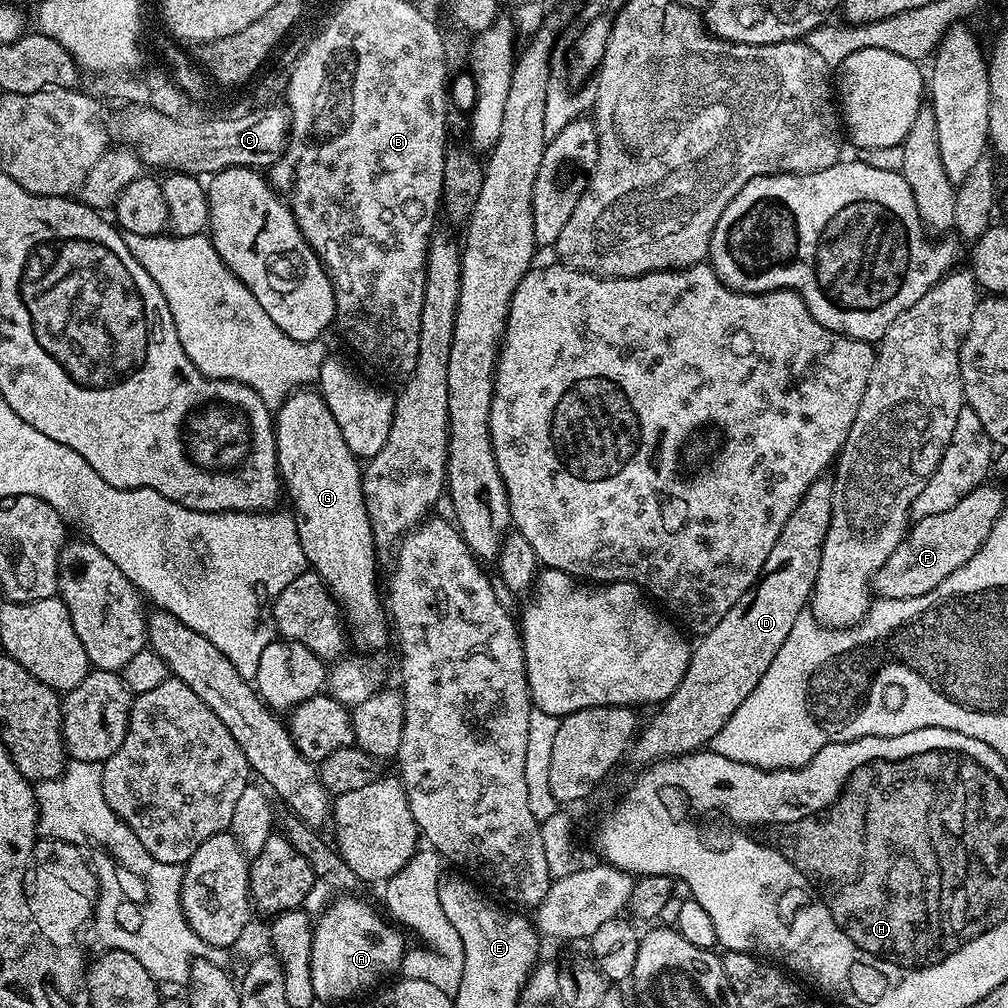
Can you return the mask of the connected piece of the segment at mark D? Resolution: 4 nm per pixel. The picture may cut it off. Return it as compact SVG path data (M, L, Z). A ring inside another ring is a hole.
M821 478L812 483L810 490L806 490L806 494L798 502L798 506L794 506L794 514L790 514L786 526L782 526L782 534L778 534L778 542L774 542L774 546L770 549L770 555L768 555L766 562L762 566L760 577L748 587L746 594L742 594L742 598L738 598L738 602L734 602L734 606L730 606L726 618L722 618L722 622L718 622L718 626L714 626L714 630L705 632L699 637L700 645L695 645L692 648L692 657L678 690L674 690L674 694L670 694L670 698L659 705L657 712L660 713L645 728L643 725L642 731L635 737L634 743L631 745L630 760L632 756L634 763L640 764L639 766L647 766L656 763L658 760L669 760L671 756L684 756L687 752L701 751L705 746L711 745L712 739L722 730L722 726L726 726L730 714L734 714L734 710L738 710L738 706L742 706L742 702L746 702L746 698L750 698L754 686L758 686L758 682L762 682L762 674L766 674L766 670L770 670L770 662L774 662L774 654L778 654L778 650L782 650L782 642L786 642L798 614L802 614L806 610L806 605L809 603L818 578L818 566L822 566L822 546L826 542L826 530L830 530L831 513L832 481L828 478Z

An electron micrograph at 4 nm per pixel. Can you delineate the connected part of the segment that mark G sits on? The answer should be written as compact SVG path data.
M301 386L292 391L280 403L274 412L276 425L276 465L280 471L280 479L286 489L286 496L292 499L291 511L296 518L298 538L302 542L304 559L322 577L328 591L340 605L346 617L350 636L356 639L357 649L376 650L388 644L390 624L386 612L380 609L382 604L382 588L376 585L376 539L370 526L370 518L366 510L366 502L362 494L362 464L358 457L346 446L346 438L342 438L342 430L338 430L338 422L334 422L334 414L330 414L327 399L319 391L308 386Z

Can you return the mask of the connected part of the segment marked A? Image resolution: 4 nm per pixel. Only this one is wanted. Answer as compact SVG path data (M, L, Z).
M356 894L337 895L337 900L321 914L320 921L315 921L310 977L317 1001L336 1004L339 1000L348 1000L366 991L371 984L379 985L383 976L403 965L406 943L400 937L401 929L383 915L380 917L358 897Z

